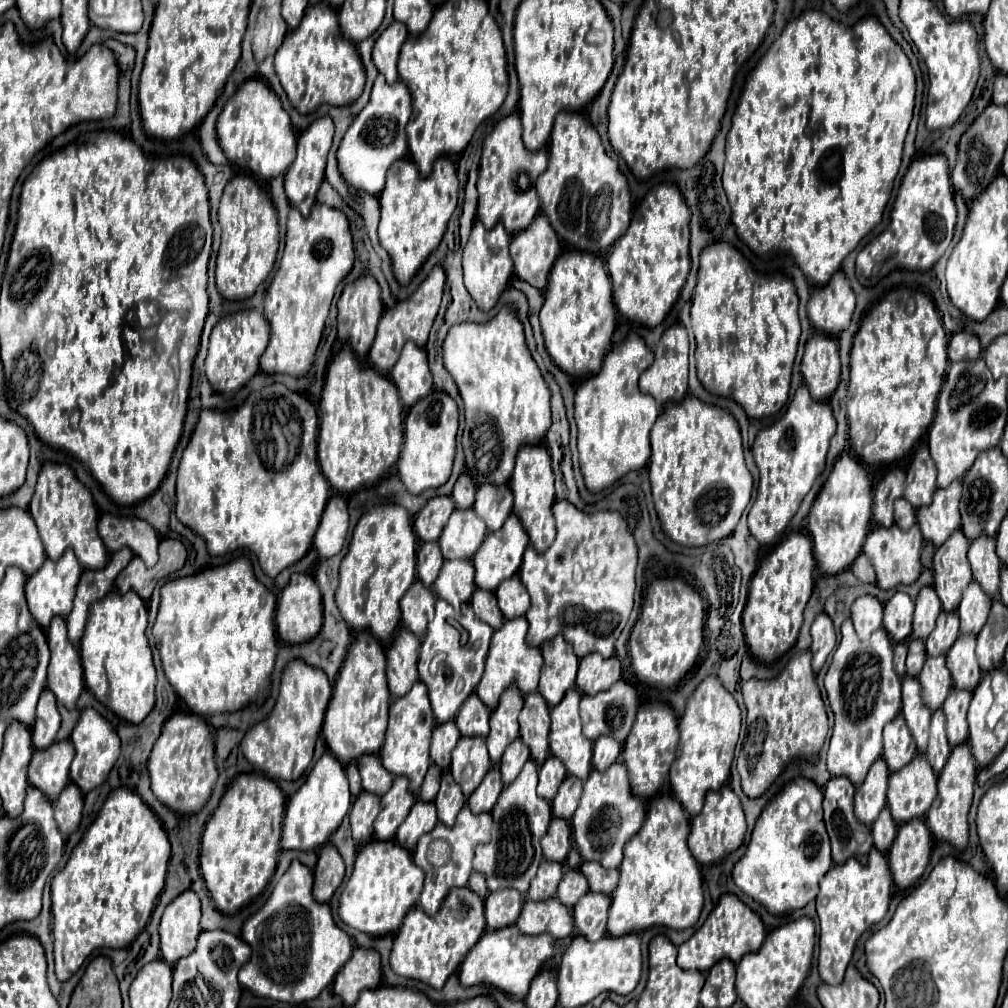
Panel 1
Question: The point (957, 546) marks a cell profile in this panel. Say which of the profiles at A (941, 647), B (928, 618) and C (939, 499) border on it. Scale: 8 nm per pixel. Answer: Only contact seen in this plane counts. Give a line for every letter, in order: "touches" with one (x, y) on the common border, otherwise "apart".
A: touches (948, 612)
B: touches (938, 597)
C: touches (948, 538)

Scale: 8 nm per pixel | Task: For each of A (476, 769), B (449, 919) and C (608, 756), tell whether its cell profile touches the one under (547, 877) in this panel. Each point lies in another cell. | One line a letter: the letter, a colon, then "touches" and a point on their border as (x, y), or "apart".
A: apart
B: apart
C: apart

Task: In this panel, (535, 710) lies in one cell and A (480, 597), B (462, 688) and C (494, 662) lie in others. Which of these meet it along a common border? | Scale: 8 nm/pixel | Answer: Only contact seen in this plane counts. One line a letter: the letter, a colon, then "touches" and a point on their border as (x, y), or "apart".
A: apart
B: apart
C: touches (530, 693)

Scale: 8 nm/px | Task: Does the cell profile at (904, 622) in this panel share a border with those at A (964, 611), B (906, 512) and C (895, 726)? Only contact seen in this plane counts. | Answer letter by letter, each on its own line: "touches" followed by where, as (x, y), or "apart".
A: apart
B: apart
C: apart

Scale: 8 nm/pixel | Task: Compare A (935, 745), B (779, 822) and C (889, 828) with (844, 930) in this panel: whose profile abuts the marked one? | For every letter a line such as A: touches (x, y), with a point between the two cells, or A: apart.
A: apart
B: touches (820, 880)
C: touches (879, 851)

